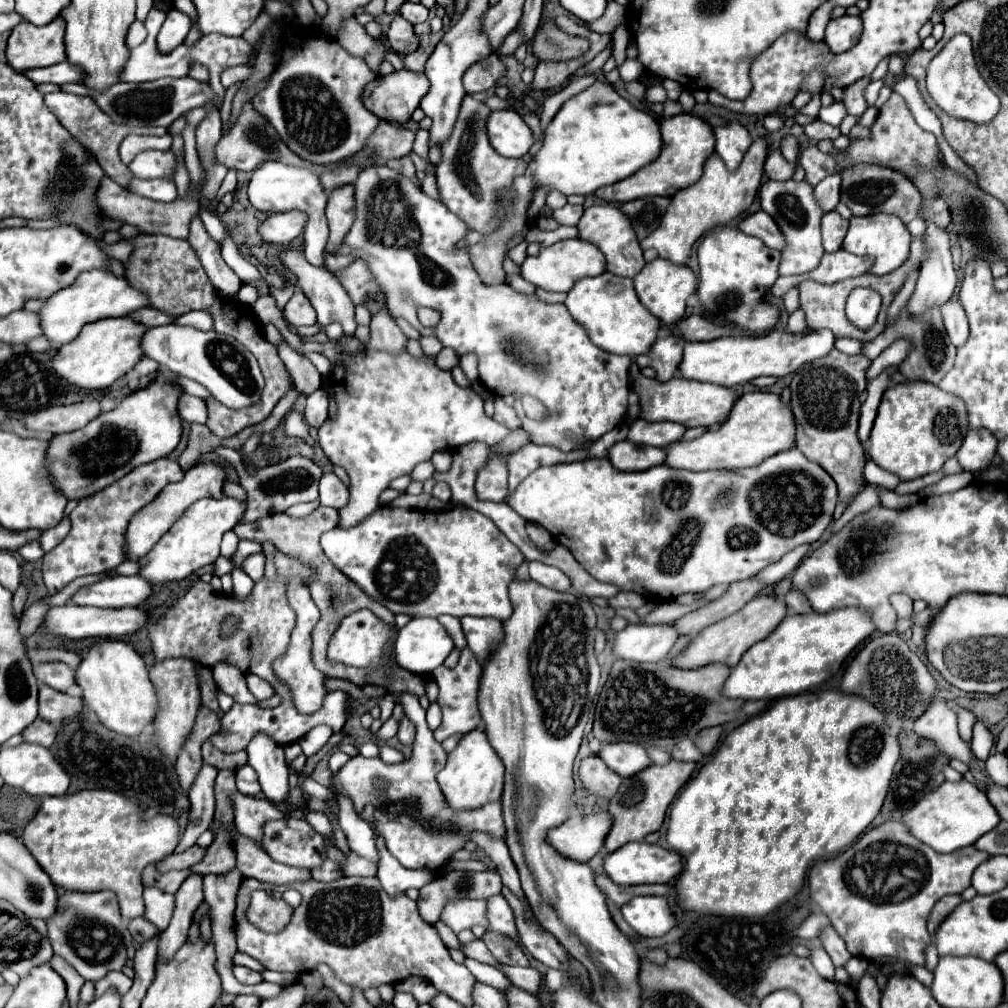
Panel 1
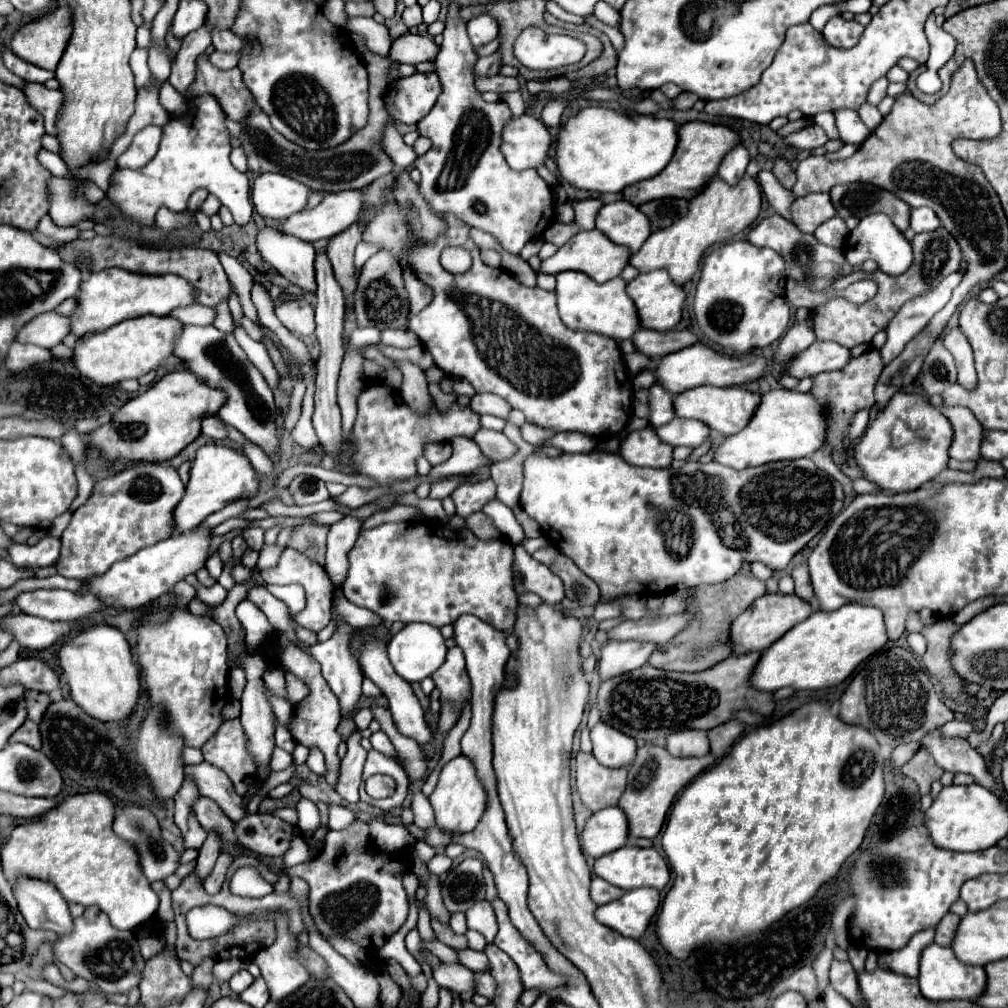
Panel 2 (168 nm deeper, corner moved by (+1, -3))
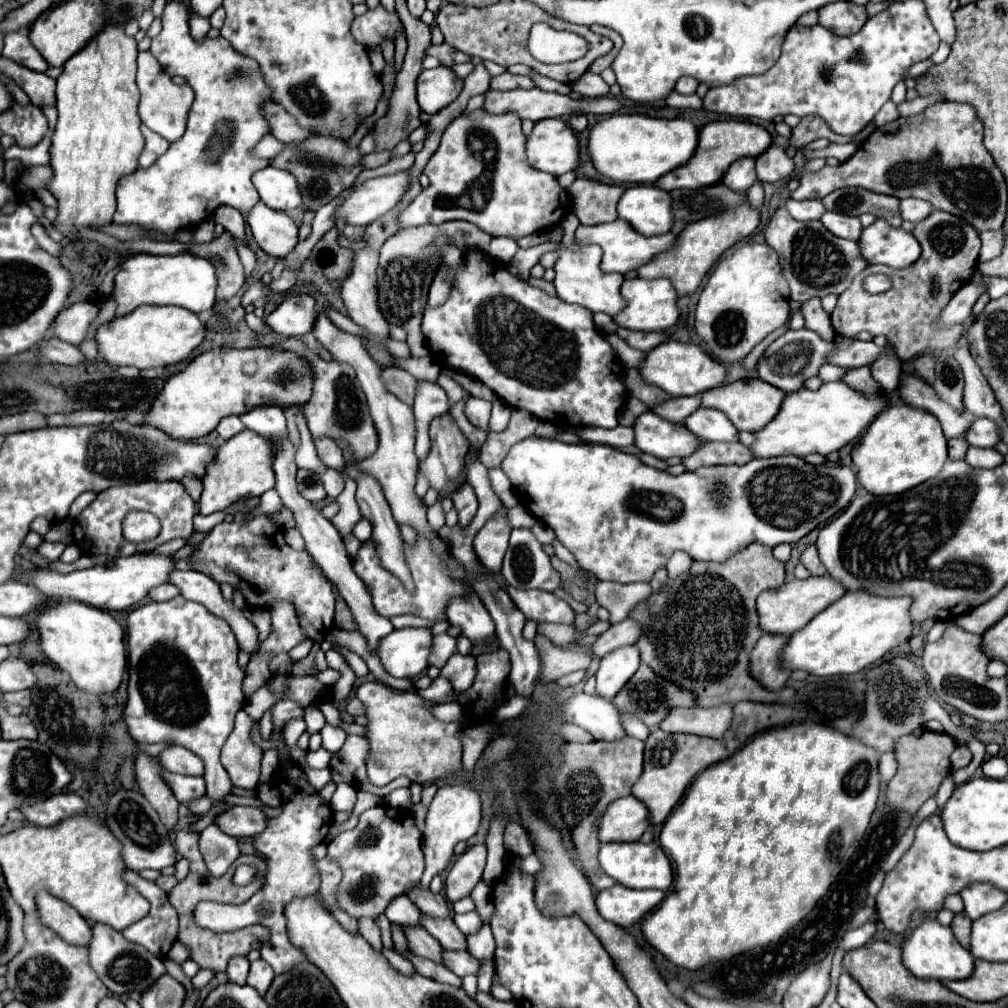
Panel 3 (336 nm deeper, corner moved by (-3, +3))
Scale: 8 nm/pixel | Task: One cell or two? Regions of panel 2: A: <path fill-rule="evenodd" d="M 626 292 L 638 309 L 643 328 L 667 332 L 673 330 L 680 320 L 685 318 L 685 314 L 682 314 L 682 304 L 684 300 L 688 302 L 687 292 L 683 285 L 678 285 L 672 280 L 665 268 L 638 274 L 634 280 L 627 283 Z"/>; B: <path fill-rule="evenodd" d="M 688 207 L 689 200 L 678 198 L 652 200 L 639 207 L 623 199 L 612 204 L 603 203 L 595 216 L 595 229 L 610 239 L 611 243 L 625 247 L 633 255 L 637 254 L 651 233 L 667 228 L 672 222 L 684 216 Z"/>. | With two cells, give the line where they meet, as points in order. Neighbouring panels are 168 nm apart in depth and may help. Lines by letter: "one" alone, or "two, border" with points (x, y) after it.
A: one
B: two, border (639, 207), (639, 210), (649, 223), (651, 232)

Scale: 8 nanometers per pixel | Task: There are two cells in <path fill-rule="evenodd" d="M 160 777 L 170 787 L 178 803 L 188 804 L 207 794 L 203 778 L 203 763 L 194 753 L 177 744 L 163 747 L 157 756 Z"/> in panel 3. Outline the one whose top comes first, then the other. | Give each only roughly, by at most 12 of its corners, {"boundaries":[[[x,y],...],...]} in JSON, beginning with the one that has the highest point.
{"boundaries":[[[177,744],[163,747],[160,768],[203,776],[203,763]],[[160,768],[160,777],[180,804],[207,794],[203,776]]]}

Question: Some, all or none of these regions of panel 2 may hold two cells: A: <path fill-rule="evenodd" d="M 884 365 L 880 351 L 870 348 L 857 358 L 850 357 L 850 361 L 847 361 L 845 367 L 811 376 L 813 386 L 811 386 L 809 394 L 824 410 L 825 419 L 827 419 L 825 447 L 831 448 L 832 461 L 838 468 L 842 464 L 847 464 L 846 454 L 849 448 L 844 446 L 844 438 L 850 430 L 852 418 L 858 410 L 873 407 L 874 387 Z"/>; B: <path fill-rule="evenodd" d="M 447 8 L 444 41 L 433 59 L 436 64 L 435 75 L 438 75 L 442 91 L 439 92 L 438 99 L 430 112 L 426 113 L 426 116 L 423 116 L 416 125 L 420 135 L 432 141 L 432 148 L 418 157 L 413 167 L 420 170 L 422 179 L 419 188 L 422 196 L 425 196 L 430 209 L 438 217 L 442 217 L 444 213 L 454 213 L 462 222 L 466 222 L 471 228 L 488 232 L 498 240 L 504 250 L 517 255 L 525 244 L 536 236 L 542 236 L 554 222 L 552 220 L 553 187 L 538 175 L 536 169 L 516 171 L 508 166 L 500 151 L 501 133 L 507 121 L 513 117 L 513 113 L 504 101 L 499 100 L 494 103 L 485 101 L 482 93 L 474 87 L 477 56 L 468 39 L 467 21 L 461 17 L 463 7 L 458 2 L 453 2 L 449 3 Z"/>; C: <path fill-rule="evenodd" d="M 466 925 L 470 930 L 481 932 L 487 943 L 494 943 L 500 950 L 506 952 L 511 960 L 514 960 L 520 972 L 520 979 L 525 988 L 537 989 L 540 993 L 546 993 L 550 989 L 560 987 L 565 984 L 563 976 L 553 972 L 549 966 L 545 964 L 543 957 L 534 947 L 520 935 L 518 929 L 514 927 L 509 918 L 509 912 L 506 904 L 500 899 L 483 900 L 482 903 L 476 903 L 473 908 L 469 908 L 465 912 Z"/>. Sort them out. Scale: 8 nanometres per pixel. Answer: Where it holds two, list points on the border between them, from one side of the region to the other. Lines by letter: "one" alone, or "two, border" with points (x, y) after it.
A: one
B: one
C: two, border (491, 902), (490, 905), (496, 918), (496, 932), (492, 940), (493, 942)

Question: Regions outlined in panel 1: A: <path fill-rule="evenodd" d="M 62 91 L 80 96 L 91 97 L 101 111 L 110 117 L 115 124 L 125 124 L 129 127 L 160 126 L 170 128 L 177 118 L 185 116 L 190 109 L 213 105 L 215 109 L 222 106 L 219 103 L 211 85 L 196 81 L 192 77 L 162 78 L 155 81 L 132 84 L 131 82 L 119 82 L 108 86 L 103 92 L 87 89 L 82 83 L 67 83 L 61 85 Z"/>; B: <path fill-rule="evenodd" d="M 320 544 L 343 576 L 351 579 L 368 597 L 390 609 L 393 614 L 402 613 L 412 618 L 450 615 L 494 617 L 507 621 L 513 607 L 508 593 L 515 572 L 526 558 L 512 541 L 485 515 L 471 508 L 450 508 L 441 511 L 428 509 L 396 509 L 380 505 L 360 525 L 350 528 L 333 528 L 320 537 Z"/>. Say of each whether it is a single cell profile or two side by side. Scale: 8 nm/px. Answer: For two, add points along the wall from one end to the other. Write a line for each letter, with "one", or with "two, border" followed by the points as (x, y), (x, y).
A: one
B: one

